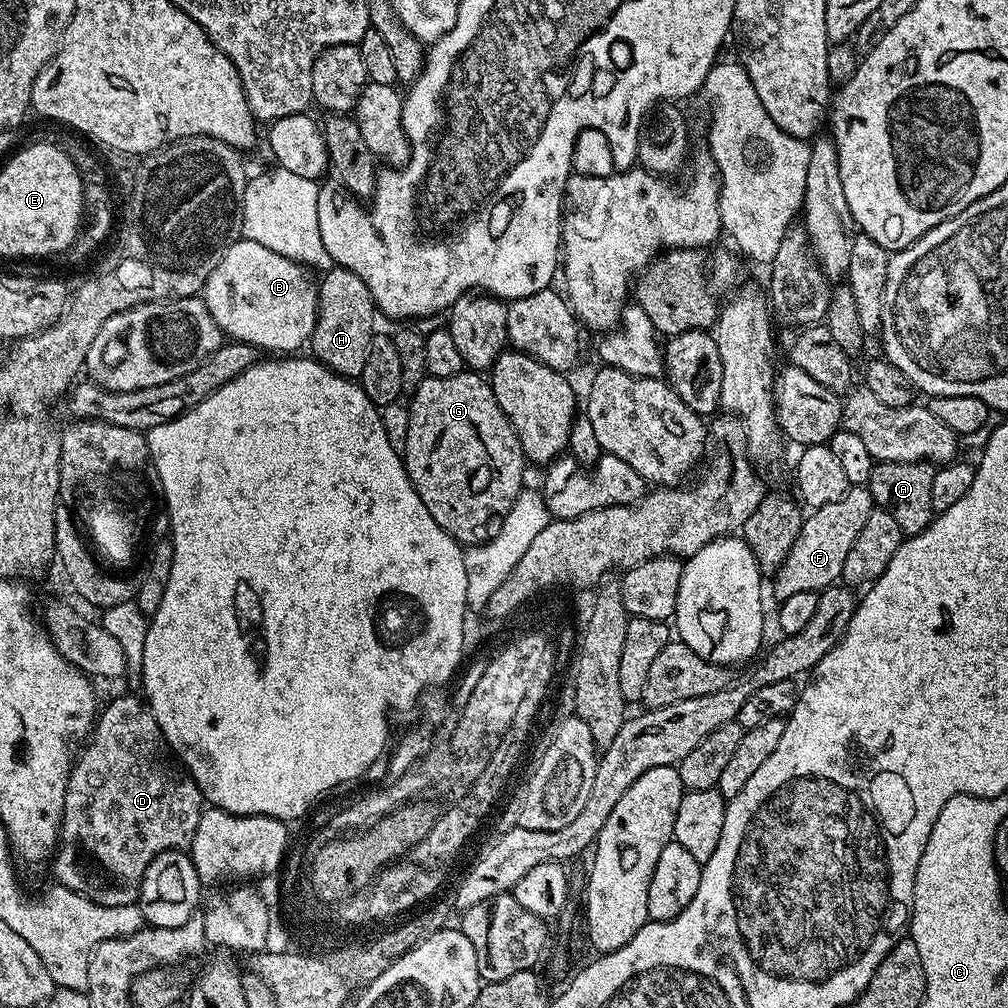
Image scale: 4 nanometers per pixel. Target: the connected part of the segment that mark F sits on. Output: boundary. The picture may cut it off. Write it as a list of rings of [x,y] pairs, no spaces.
[[[850,486],[838,502],[826,502],[826,506],[811,509],[803,517],[800,533],[790,554],[774,573],[777,597],[799,592],[819,594],[825,588],[833,587],[843,577],[846,554],[850,554],[854,538],[862,534],[862,526],[866,526],[866,518],[870,518],[873,510],[874,501],[866,486]]]

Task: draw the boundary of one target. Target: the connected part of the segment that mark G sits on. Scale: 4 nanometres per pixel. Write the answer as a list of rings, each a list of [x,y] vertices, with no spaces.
[[[471,370],[459,372],[450,378],[438,378],[437,376],[427,375],[424,377],[422,383],[414,389],[411,396],[412,401],[407,401],[406,404],[408,413],[410,414],[410,426],[406,430],[406,450],[402,454],[404,471],[408,473],[410,487],[415,490],[418,498],[422,498],[422,506],[425,512],[430,514],[430,518],[434,522],[438,522],[438,526],[442,530],[446,530],[446,534],[450,534],[456,539],[457,544],[471,546],[485,543],[489,539],[490,532],[487,532],[484,527],[492,519],[495,521],[497,518],[503,517],[504,513],[510,510],[512,503],[520,497],[520,493],[525,487],[524,467],[526,467],[522,446],[518,442],[518,438],[514,434],[514,430],[510,426],[506,414],[502,414],[502,406],[498,406],[498,398],[494,398],[494,390],[491,383],[481,373]]]

